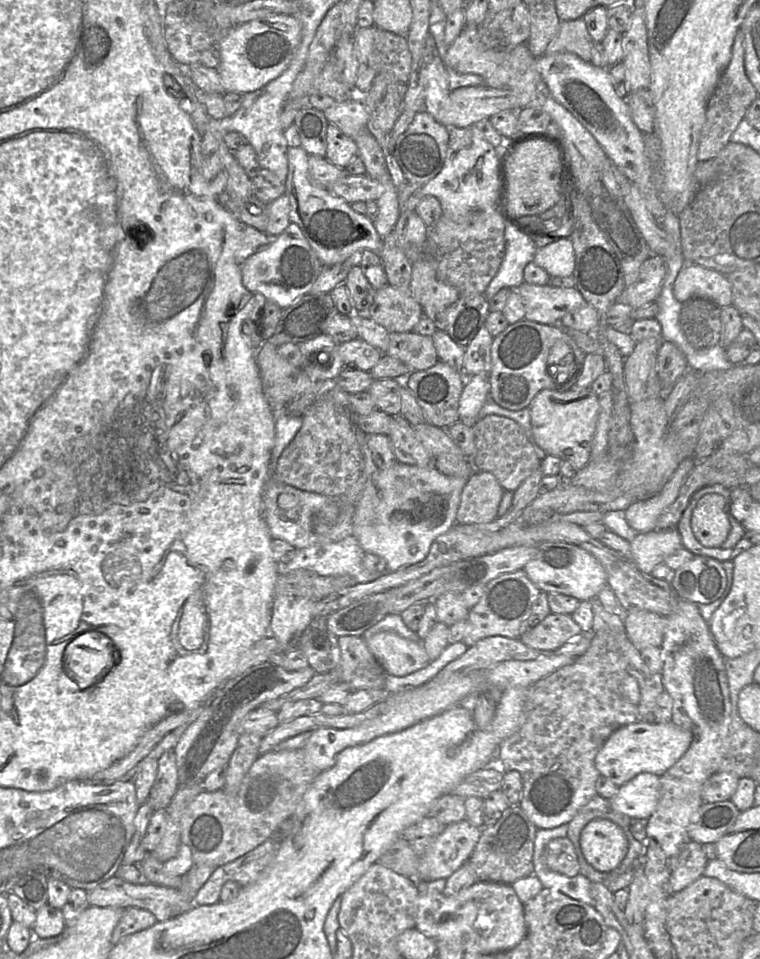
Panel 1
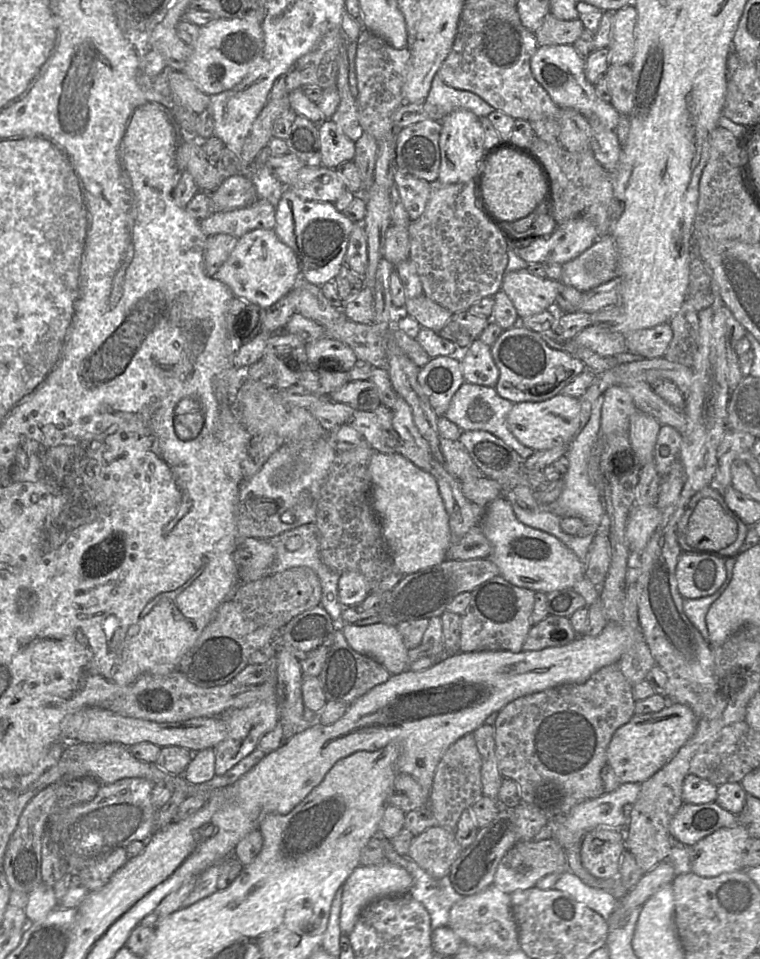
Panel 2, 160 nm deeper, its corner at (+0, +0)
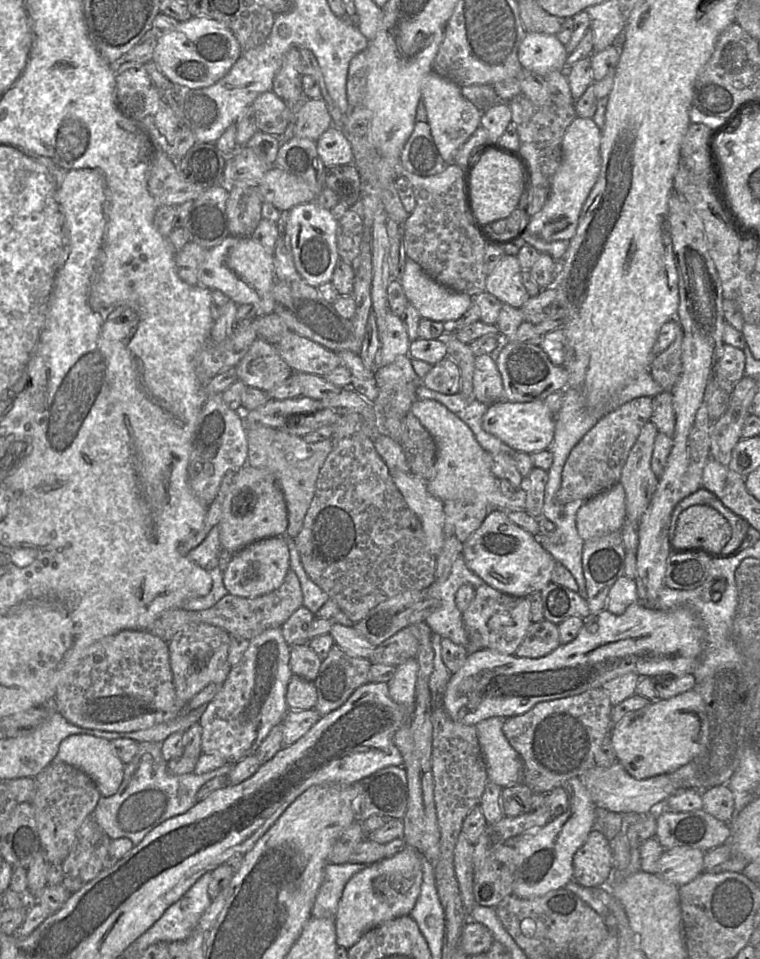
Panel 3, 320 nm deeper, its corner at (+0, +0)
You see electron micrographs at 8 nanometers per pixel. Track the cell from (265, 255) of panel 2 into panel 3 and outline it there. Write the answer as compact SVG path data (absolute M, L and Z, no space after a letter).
M228 236L220 245L209 249L198 270L199 285L223 292L238 306L254 305L259 315L274 312L272 287L275 280L274 256L252 237Z

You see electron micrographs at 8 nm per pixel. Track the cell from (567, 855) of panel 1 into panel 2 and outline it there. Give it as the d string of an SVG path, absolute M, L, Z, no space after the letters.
M555 839L516 842L500 861L492 885L510 895L535 887L537 881L548 874L565 871L570 871L567 870L566 852Z

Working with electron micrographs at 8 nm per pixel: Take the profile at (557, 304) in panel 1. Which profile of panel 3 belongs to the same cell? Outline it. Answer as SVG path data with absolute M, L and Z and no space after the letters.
M504 254L487 276L485 291L495 296L503 304L521 308L530 298L522 283L522 271L516 256Z

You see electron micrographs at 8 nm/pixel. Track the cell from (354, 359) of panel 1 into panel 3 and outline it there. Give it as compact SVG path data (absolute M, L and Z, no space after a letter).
M291 330L274 345L281 358L294 372L323 377L341 366L337 353Z

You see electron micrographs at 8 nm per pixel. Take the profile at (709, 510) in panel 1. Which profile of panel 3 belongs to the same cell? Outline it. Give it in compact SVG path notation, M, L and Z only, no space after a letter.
M694 505L681 513L671 541L673 551L720 556L732 537L727 519L706 505Z

